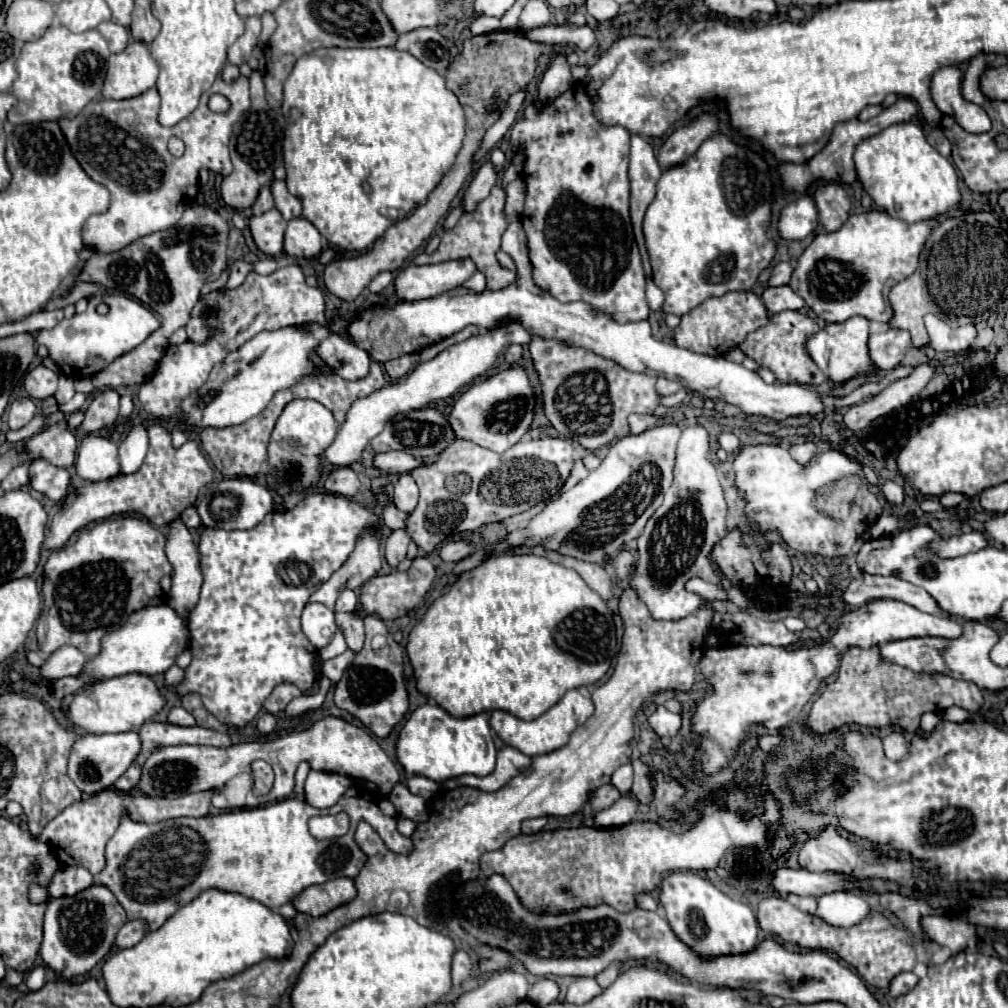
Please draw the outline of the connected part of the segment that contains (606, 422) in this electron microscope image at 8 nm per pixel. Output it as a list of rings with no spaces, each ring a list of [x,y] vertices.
[[[533,336],[529,356],[541,382],[543,412],[557,432],[587,450],[597,450],[629,434],[627,416],[633,412],[653,414],[659,404],[655,376],[629,372],[613,360],[601,358],[585,348],[563,346],[557,340]]]

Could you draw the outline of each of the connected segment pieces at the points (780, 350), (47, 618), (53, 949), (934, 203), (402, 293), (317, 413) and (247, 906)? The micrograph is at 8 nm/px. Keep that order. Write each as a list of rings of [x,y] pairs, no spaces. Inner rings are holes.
[[[785,310],[779,314],[773,314],[767,322],[767,326],[751,332],[739,348],[745,352],[747,358],[755,360],[761,368],[769,368],[779,382],[799,382],[807,386],[818,386],[827,381],[827,377],[811,362],[809,354],[805,352],[805,342],[819,330],[817,322],[805,314]]]
[[[121,516],[121,518],[107,518],[107,520],[95,522],[95,524],[89,524],[87,528],[83,528],[83,530],[79,532],[79,536],[77,536],[77,540],[75,540],[73,544],[67,544],[67,546],[63,546],[61,550],[51,552],[51,556],[49,556],[49,560],[47,560],[47,564],[45,564],[45,578],[51,580],[51,584],[53,584],[55,590],[53,590],[53,604],[51,604],[51,606],[41,614],[41,618],[39,618],[39,626],[37,626],[39,650],[43,650],[45,654],[51,654],[51,652],[55,652],[59,646],[69,644],[69,646],[79,648],[87,658],[93,658],[93,656],[99,654],[99,650],[101,650],[101,636],[103,636],[103,634],[121,628],[121,626],[125,624],[125,620],[127,620],[135,610],[141,610],[141,608],[145,608],[145,606],[157,606],[157,582],[159,582],[165,574],[171,574],[171,564],[169,564],[169,560],[167,560],[167,556],[165,556],[165,542],[167,542],[165,534],[163,534],[161,530],[157,530],[157,528],[155,528],[151,522],[147,522],[145,518]]]
[[[89,886],[75,896],[53,898],[45,910],[45,938],[41,944],[41,958],[61,978],[85,974],[111,952],[115,934],[125,922],[125,910],[105,886]]]
[[[911,122],[895,124],[863,140],[855,150],[859,182],[871,200],[893,218],[921,222],[939,218],[961,202],[959,176],[951,160],[943,158],[925,138],[923,128]]]
[[[451,260],[451,262],[441,262],[441,264],[425,264],[425,266],[407,266],[397,272],[395,276],[395,298],[399,302],[417,302],[417,300],[427,300],[435,298],[447,290],[453,290],[461,286],[473,272],[475,264],[471,260]]]
[[[291,400],[283,408],[269,442],[269,490],[277,492],[279,496],[285,496],[289,492],[309,492],[309,488],[319,482],[321,452],[333,442],[337,430],[339,426],[335,422],[333,412],[317,400]]]
[[[207,890],[139,944],[111,954],[103,964],[103,978],[117,1006],[195,1002],[211,982],[231,978],[263,960],[283,960],[291,948],[291,932],[281,914],[243,894]]]

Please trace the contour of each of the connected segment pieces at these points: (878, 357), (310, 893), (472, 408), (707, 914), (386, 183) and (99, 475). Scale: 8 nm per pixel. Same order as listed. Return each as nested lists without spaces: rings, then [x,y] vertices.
[[[887,328],[869,336],[869,358],[879,370],[893,370],[901,364],[905,352],[911,348],[909,334],[905,330]]]
[[[337,878],[319,886],[309,886],[307,890],[303,890],[295,900],[295,908],[303,914],[309,916],[325,916],[331,910],[351,902],[357,896],[355,884],[351,878]]]
[[[513,366],[489,376],[483,382],[469,386],[453,404],[449,424],[453,428],[455,438],[475,442],[495,452],[503,452],[515,442],[519,442],[529,430],[529,424],[533,422],[533,406],[535,394],[527,380],[527,372],[519,366]]]
[[[671,872],[663,878],[661,884],[661,894],[659,902],[665,910],[665,916],[673,928],[673,932],[689,944],[693,950],[697,950],[703,956],[719,956],[719,954],[741,954],[747,950],[753,950],[759,942],[759,924],[753,914],[753,910],[737,901],[729,892],[723,892],[719,883],[713,884],[710,879],[704,875],[695,872]]]
[[[395,47],[380,48],[319,48],[295,62],[293,72],[283,86],[283,116],[287,120],[285,138],[283,138],[283,160],[287,170],[287,188],[303,202],[303,218],[307,218],[327,240],[329,244],[343,250],[365,250],[373,246],[377,238],[397,220],[403,220],[419,204],[423,204],[429,192],[441,182],[441,178],[451,170],[457,152],[461,150],[465,138],[465,114],[455,98],[455,94],[445,86],[441,78],[429,66],[423,66],[415,56],[399,52]]]
[[[87,434],[81,440],[81,450],[77,452],[75,472],[79,478],[89,482],[99,482],[119,474],[117,444],[103,436]]]

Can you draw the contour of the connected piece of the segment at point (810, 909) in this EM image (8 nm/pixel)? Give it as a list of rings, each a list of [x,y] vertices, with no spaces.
[[[789,894],[787,900],[789,900],[795,908],[801,908],[801,910],[807,912],[807,914],[815,914],[815,910],[817,910],[817,900],[811,898],[811,896],[795,896],[795,894]]]

